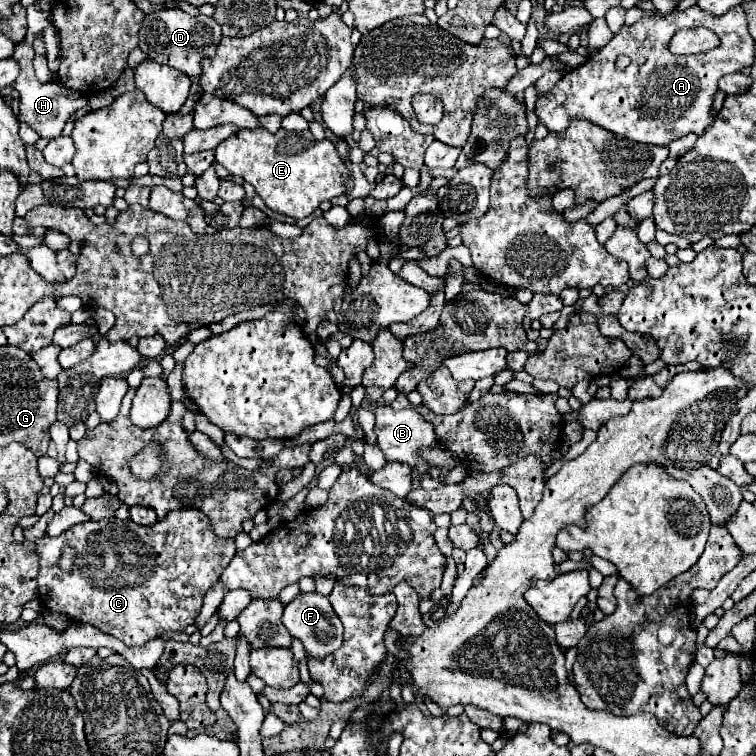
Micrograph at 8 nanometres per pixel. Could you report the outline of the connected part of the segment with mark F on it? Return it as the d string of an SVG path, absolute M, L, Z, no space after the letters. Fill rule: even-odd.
M318 591L312 593L300 593L294 601L290 601L284 607L284 615L282 615L282 623L286 625L286 629L290 631L292 637L298 637L304 645L304 649L312 655L312 657L326 657L328 653L336 651L342 645L342 621L338 619L338 615L334 613L328 597L320 595Z

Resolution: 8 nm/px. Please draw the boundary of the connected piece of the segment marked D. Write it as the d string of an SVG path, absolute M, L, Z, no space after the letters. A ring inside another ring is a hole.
M178 7L160 9L156 13L148 13L140 27L140 49L148 53L148 57L156 63L170 65L174 69L184 71L190 77L200 75L202 57L212 57L216 53L216 45L222 37L220 25L206 15L188 15Z

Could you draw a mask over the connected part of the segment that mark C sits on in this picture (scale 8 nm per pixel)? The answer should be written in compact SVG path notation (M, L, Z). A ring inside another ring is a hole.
M180 509L180 511L168 513L164 517L164 521L156 521L156 525L150 525L150 527L142 527L142 525L136 525L132 519L118 519L118 517L112 517L108 521L86 521L86 523L80 523L80 525L74 525L74 527L66 529L58 537L48 537L46 535L44 539L36 541L36 553L40 555L40 573L38 573L40 601L42 601L42 605L48 611L62 613L62 615L66 615L66 617L70 617L74 621L94 625L96 629L100 629L100 631L104 631L104 633L120 639L128 647L140 647L140 645L148 643L150 639L160 637L164 631L184 631L188 625L192 625L196 621L206 591L218 581L218 577L224 571L224 567L236 555L236 545L234 545L234 539L224 539L224 537L218 537L216 533L212 533L212 523L208 521L208 517L202 511L198 511L198 509ZM64 547L76 549L76 565L72 565L70 573L66 573L66 571L60 569L60 557L62 557L62 549Z

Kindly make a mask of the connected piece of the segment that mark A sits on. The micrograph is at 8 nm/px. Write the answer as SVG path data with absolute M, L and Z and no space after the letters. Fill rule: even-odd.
M696 5L684 11L674 9L662 17L642 17L634 25L624 25L620 33L614 35L606 47L592 53L584 65L566 71L564 77L548 93L540 95L534 111L538 115L538 121L544 123L550 133L562 133L574 119L582 119L582 121L592 121L594 125L600 125L602 129L608 129L610 133L636 143L668 145L688 133L702 133L712 123L712 99L714 93L718 91L720 77L742 71L746 65L752 65L752 59L754 59L754 39L748 33L746 13L742 5L732 7L728 13L720 17L704 13ZM694 27L706 27L714 31L720 37L720 47L697 55L672 55L668 45L674 33L680 29L694 29ZM620 55L630 57L630 65L622 71L616 69L616 59Z

